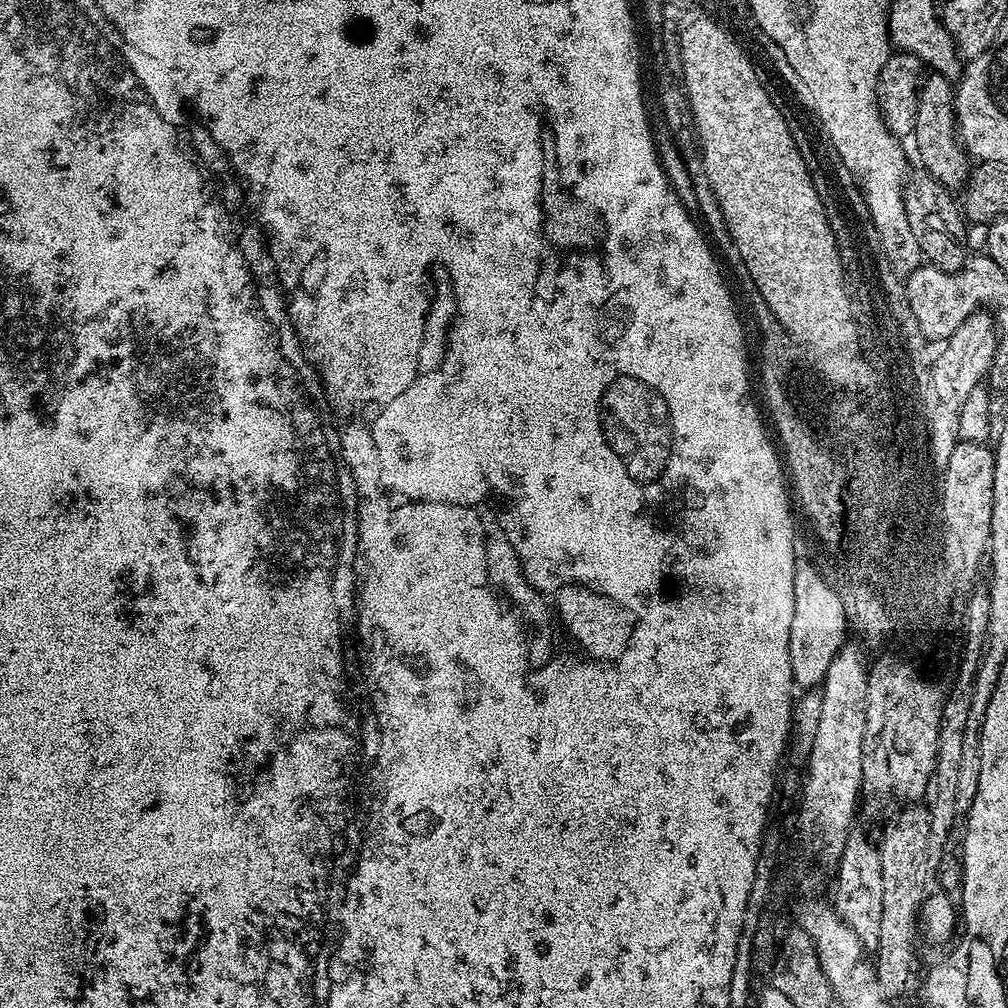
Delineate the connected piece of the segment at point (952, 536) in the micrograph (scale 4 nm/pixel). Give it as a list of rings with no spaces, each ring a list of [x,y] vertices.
[[[957,443],[950,462],[942,469],[947,479],[944,497],[944,516],[947,516],[947,570],[948,575],[958,581],[973,583],[977,579],[976,570],[985,559],[991,538],[988,521],[988,501],[994,490],[993,449],[987,443]]]

